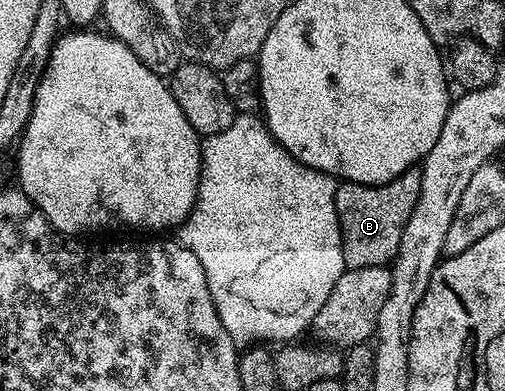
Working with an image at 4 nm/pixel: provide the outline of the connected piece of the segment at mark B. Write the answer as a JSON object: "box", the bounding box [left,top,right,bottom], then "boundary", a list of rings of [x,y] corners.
{"box":[335,170,421,268],"boundary":[[[405,170],[387,184],[364,186],[342,181],[335,192],[335,208],[341,225],[343,260],[348,268],[367,268],[392,263],[397,256],[399,240],[407,220],[419,200],[421,171]]]}

